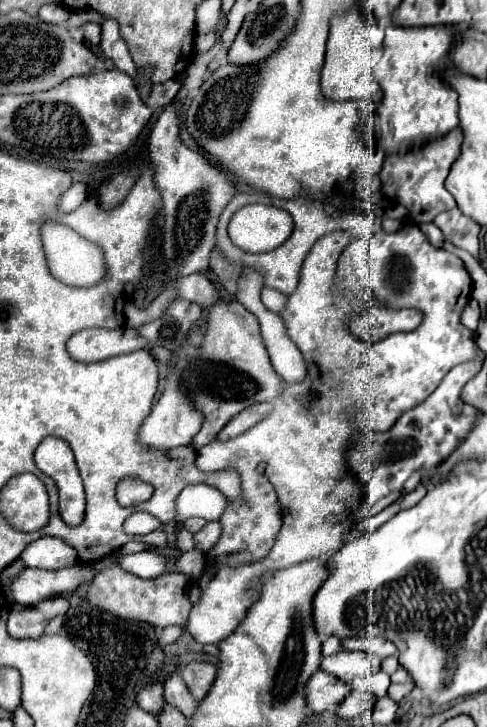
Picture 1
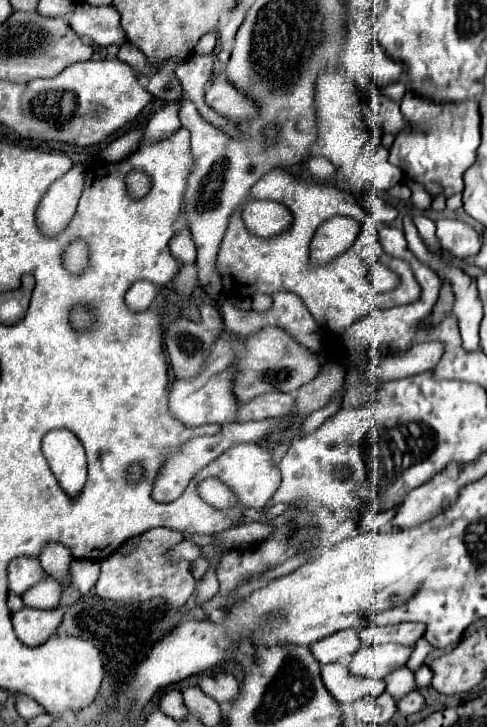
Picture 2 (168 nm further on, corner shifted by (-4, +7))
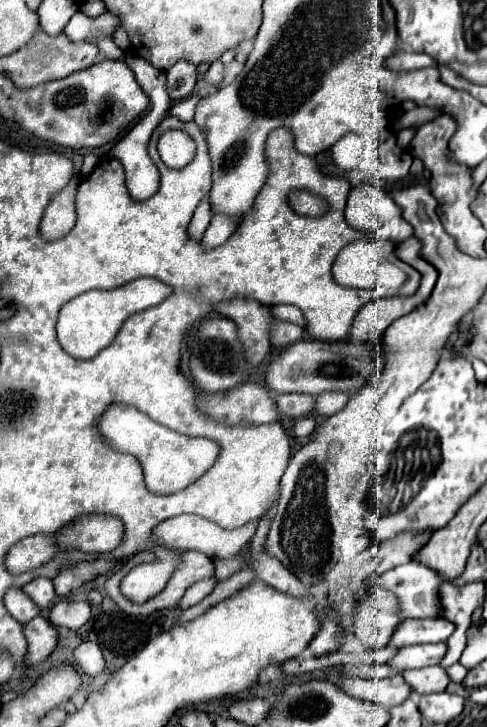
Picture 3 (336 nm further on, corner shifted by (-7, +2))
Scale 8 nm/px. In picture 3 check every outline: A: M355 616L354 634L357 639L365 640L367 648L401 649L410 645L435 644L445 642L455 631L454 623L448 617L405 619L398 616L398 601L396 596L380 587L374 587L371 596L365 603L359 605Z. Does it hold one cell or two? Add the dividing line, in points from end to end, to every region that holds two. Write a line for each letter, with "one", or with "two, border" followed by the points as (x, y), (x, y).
A: two, border (402, 620), (390, 636), (386, 646)

